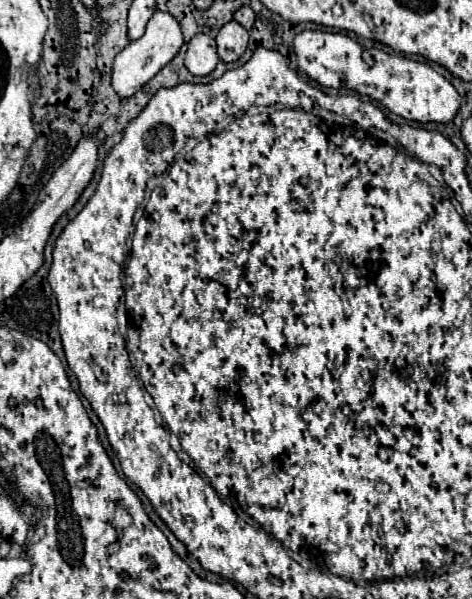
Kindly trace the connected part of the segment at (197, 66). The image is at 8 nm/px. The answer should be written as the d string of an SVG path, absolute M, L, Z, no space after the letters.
M199 33L195 35L189 45L187 45L187 53L185 53L185 65L193 75L207 75L215 69L215 65L219 63L219 55L217 55L217 43L213 37Z

